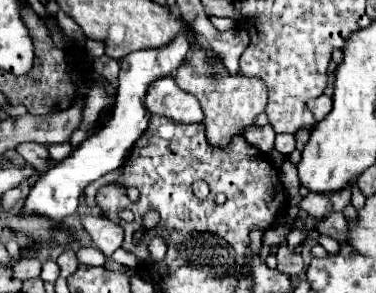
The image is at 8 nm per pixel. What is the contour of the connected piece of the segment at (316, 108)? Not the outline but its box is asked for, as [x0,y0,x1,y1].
[308,95,332,121]

